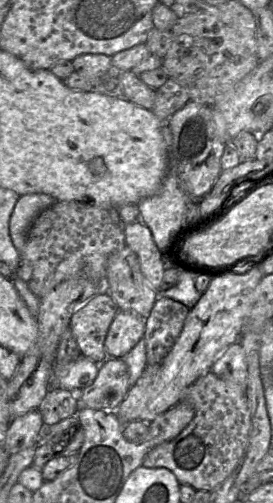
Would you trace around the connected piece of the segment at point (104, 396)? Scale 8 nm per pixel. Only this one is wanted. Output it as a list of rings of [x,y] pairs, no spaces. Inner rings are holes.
[[[107,358],[99,364],[94,382],[78,395],[78,409],[117,409],[130,389],[129,373],[121,358]]]

